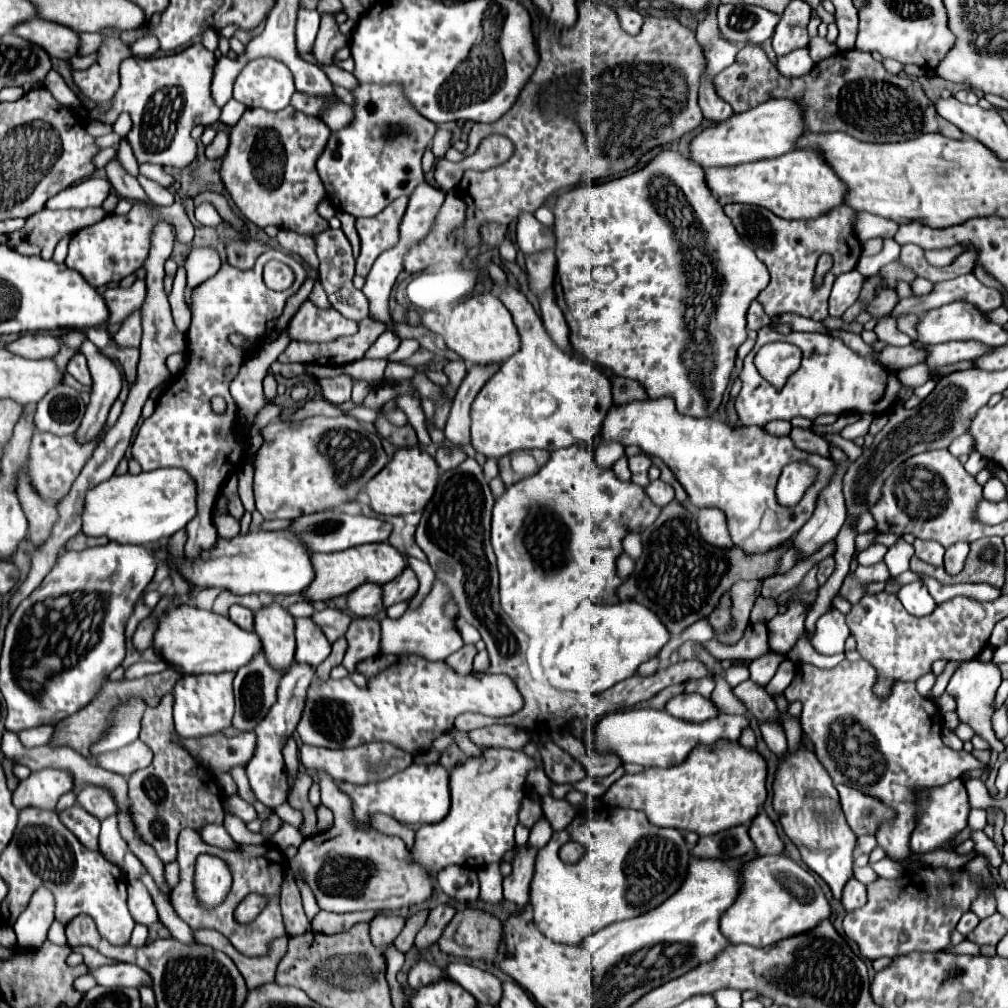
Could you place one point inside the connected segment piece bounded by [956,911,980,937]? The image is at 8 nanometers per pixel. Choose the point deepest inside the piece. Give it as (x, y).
(968, 923)

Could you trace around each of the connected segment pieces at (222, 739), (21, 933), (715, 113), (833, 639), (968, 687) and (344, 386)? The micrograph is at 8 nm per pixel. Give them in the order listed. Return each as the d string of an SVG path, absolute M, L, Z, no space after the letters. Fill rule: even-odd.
M212 733L196 739L174 739L180 747L184 747L198 763L204 763L212 773L228 773L234 765L246 765L254 753L256 735L244 733L236 737L226 737L222 733Z
M38 889L26 911L14 923L18 945L30 949L42 945L52 921L54 921L54 897L52 893L48 893L48 889Z
M706 73L702 77L702 87L700 87L700 107L702 107L704 117L708 121L712 121L712 123L726 121L730 115L734 115L734 111L730 109L730 105L716 95L714 85L710 85L706 81Z
M832 609L826 613L826 655L844 653L844 641L848 639L850 631L846 625L846 617Z
M972 659L972 661L958 665L958 669L954 671L954 675L948 683L948 689L946 689L946 693L952 695L958 703L956 711L960 715L960 721L968 723L978 735L982 735L994 747L996 747L996 739L994 739L994 731L992 731L992 725L990 725L990 717L992 717L990 703L994 701L996 689L1000 687L1000 681L1002 681L1000 669L994 663L984 663L980 659Z
M334 375L334 377L320 377L318 379L322 397L334 405L342 405L350 401L350 391L352 391L352 379L348 375Z

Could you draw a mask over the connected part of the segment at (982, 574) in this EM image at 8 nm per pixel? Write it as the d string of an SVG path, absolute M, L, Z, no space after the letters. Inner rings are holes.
M992 537L992 539L978 539L970 543L970 553L966 559L964 569L958 575L948 575L944 567L932 567L926 565L924 561L918 561L918 557L912 557L910 569L916 573L926 573L930 577L936 577L940 583L990 583L996 587L1002 587L1006 581L1006 559L1004 559L1006 547L1002 537ZM986 545L996 545L1000 549L1000 555L994 563L986 563L980 559L980 553Z

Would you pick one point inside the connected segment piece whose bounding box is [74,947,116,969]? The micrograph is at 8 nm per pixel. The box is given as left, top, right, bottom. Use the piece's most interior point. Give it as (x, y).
(92, 958)

